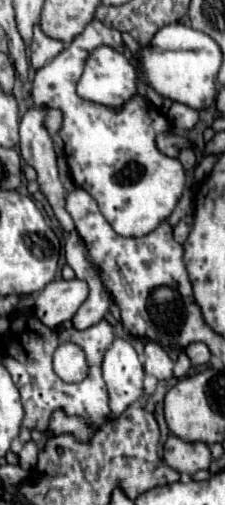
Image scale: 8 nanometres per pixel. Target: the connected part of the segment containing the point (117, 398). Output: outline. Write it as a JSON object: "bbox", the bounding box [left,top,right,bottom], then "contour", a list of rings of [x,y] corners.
{"bbox":[104,338,144,416],"contour":[[[116,338],[104,356],[104,382],[110,394],[112,416],[120,416],[134,400],[144,394],[144,366],[128,340]]]}

